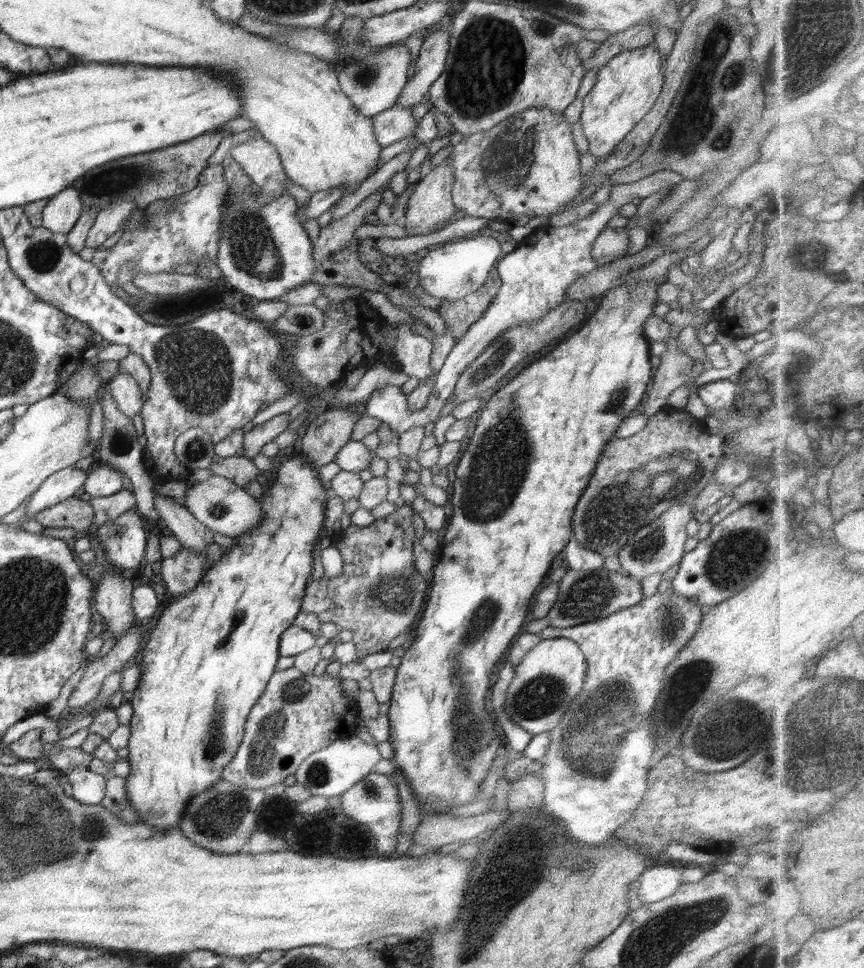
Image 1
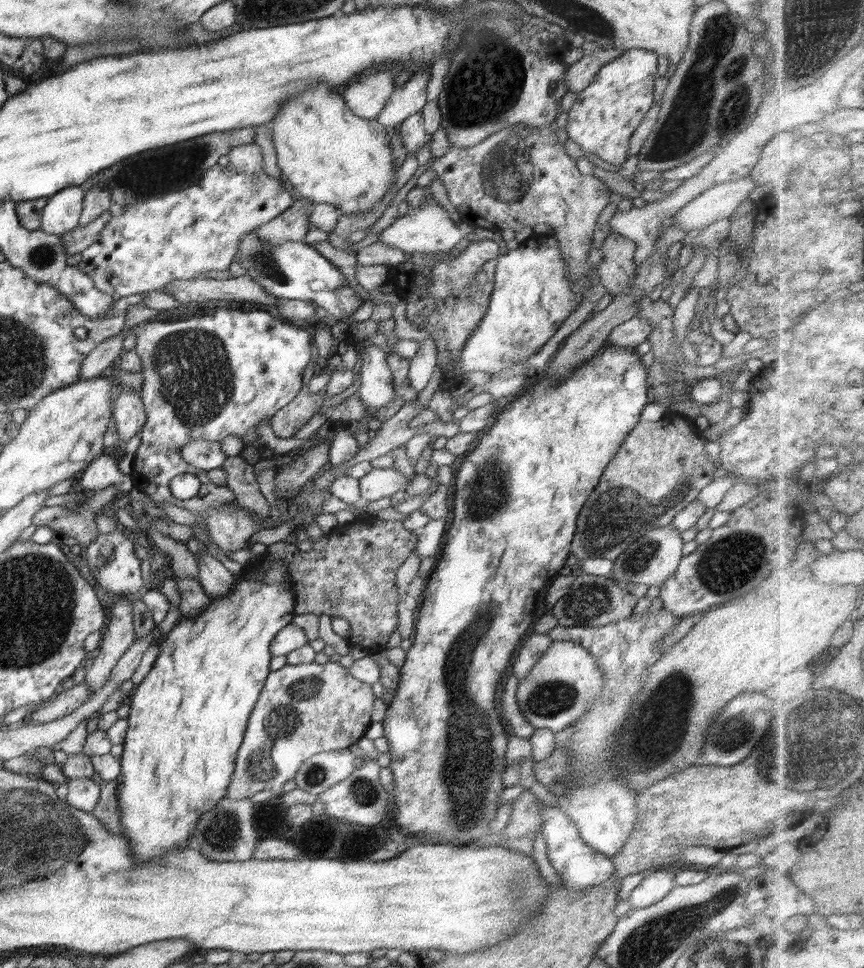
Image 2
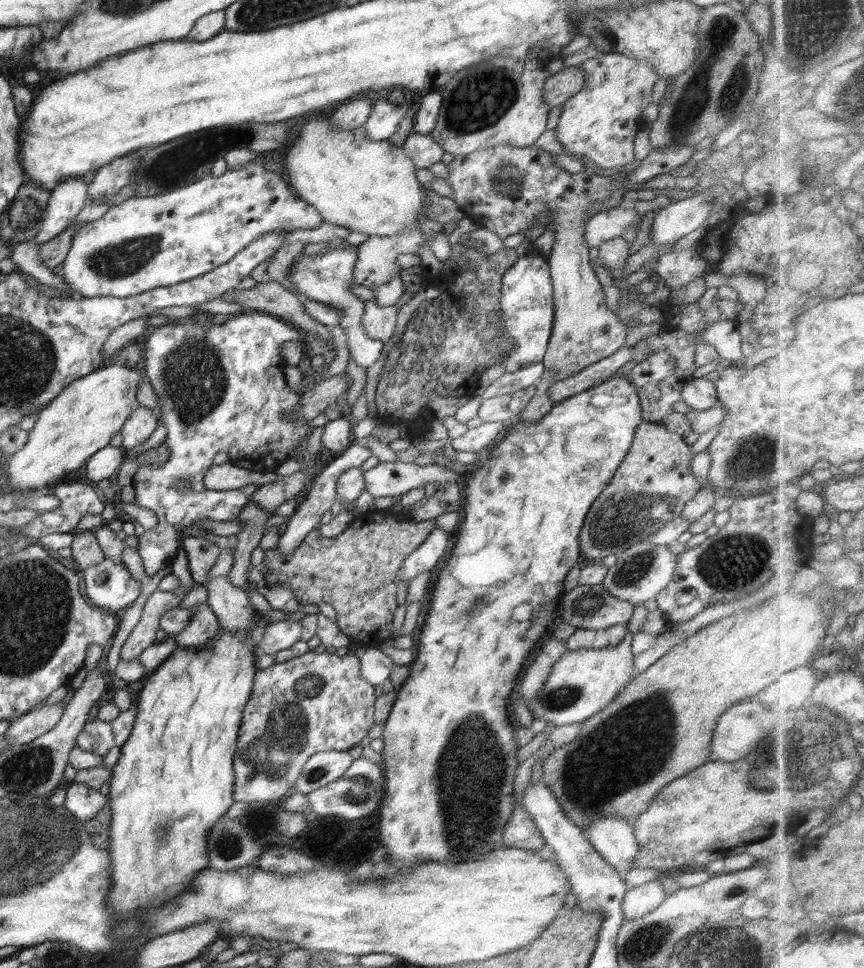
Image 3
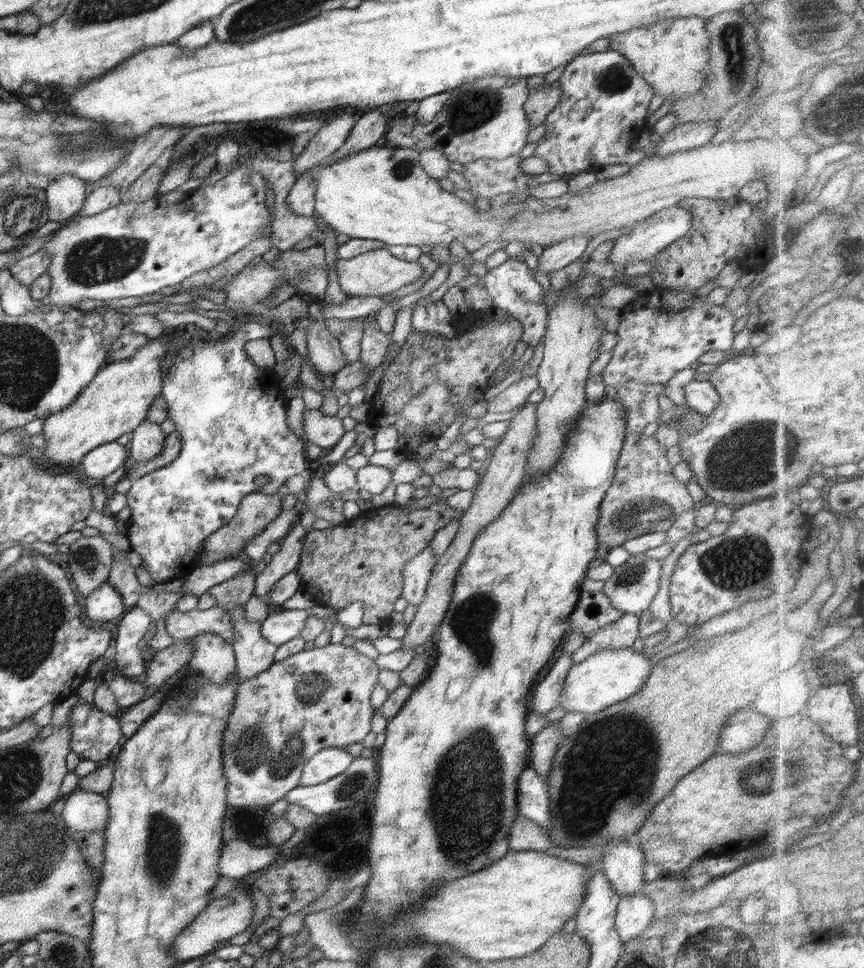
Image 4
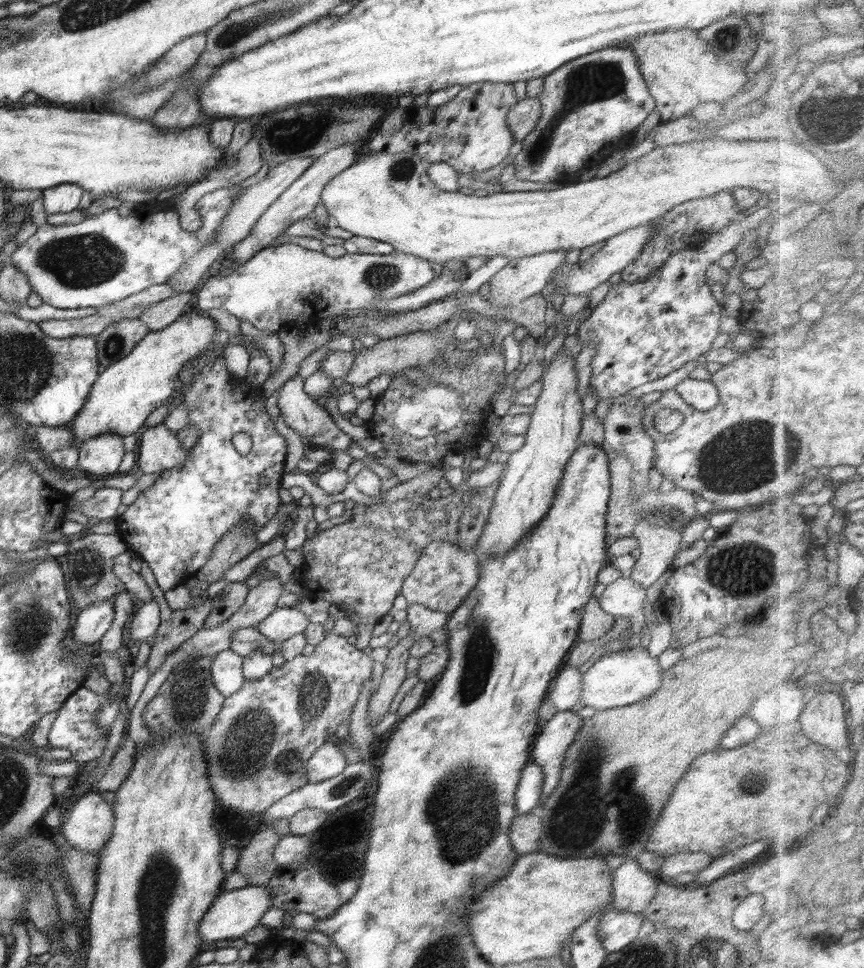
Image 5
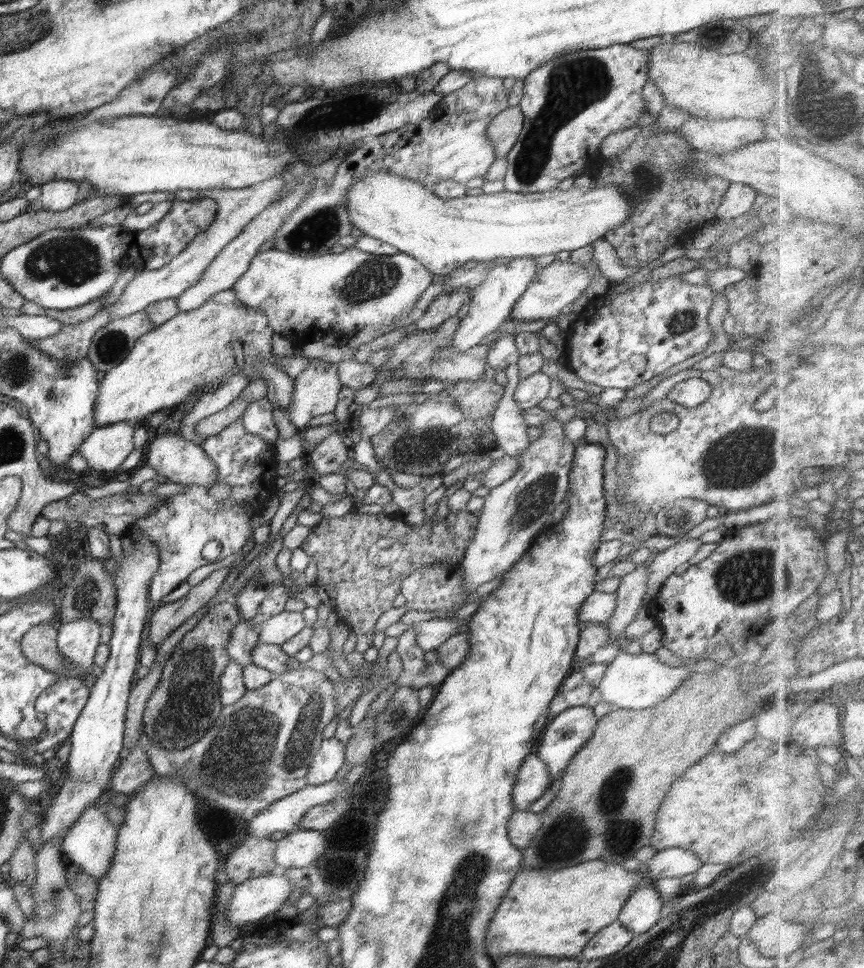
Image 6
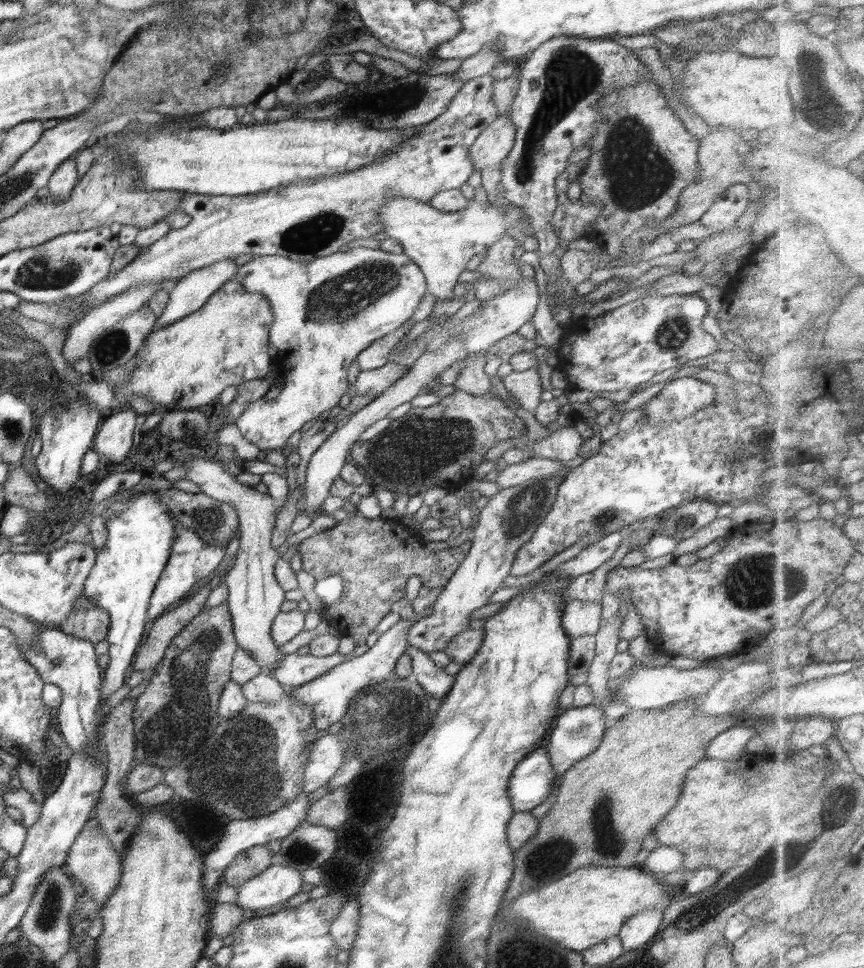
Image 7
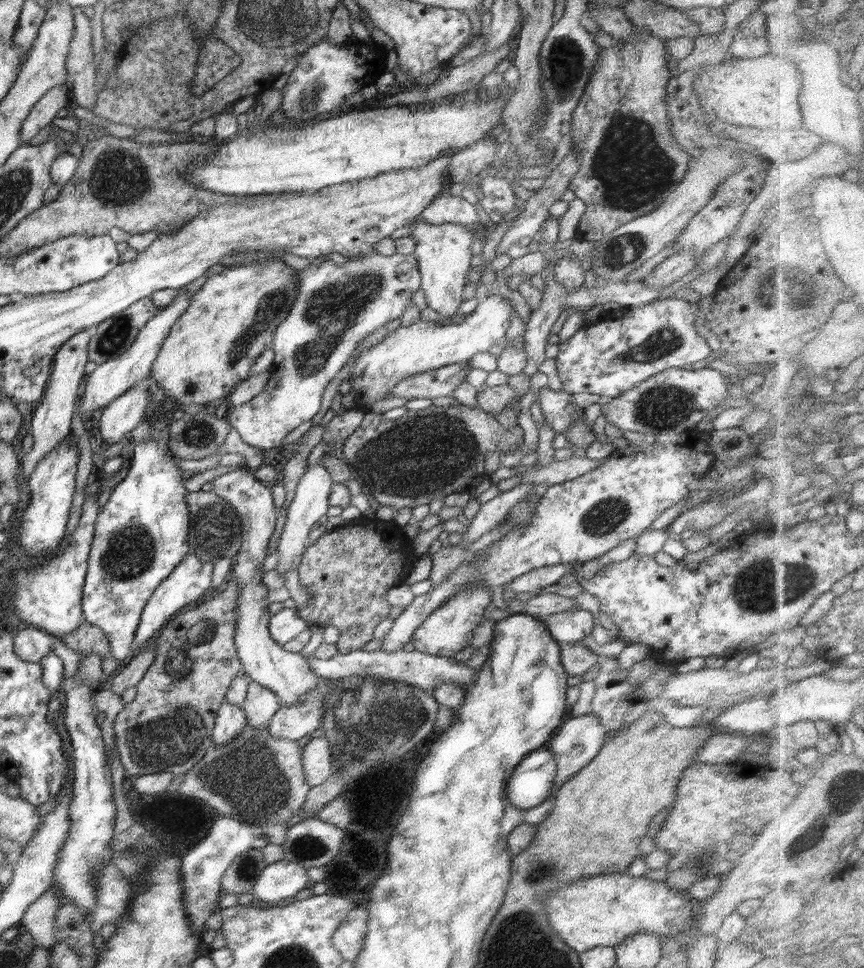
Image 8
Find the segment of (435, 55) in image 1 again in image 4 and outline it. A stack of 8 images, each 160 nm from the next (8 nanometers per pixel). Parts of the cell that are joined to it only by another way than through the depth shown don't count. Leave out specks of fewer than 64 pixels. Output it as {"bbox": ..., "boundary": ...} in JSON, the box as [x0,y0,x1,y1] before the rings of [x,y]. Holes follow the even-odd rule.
{"bbox":[331,110,389,159],"boundary":[[[376,110],[364,114],[362,118],[357,118],[350,130],[349,138],[334,154],[331,154],[332,159],[348,157],[349,154],[383,143],[388,120],[389,118],[384,118]]]}

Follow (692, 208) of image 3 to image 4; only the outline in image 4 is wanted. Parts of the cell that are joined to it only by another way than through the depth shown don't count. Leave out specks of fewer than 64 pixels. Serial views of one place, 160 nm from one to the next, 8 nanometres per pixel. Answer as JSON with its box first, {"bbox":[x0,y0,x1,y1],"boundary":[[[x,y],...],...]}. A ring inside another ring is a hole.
{"bbox":[607,204,692,268],"boundary":[[[682,204],[660,211],[647,217],[646,220],[638,222],[630,230],[630,234],[624,234],[614,241],[614,248],[607,256],[607,260],[613,262],[617,268],[628,264],[640,262],[640,260],[650,260],[652,256],[657,255],[661,250],[668,248],[674,242],[684,238],[688,230],[692,228],[692,217],[690,212]]]}

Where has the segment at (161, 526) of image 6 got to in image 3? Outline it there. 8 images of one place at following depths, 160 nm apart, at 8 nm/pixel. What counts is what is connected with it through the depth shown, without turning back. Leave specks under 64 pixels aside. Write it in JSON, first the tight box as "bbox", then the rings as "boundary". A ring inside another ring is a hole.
{"bbox":[131,311,310,577],"boundary":[[[245,311],[238,315],[234,314],[216,320],[202,320],[202,322],[196,322],[196,320],[194,320],[194,322],[188,322],[188,320],[183,320],[157,326],[152,328],[148,337],[141,343],[143,347],[142,368],[149,383],[154,387],[154,390],[158,395],[159,405],[161,406],[158,420],[164,423],[167,428],[167,438],[164,444],[166,444],[166,448],[168,448],[168,452],[170,452],[168,460],[162,464],[153,464],[152,466],[149,464],[141,464],[131,482],[132,486],[135,488],[135,504],[151,510],[157,516],[157,523],[154,524],[150,530],[147,530],[138,537],[137,550],[143,560],[144,568],[148,576],[152,577],[154,574],[158,574],[163,566],[167,566],[167,564],[169,565],[171,563],[171,560],[177,553],[177,548],[183,546],[183,539],[186,535],[182,536],[180,534],[181,532],[184,532],[186,526],[202,527],[202,522],[204,522],[204,520],[228,522],[228,520],[238,519],[239,512],[245,507],[245,504],[251,500],[252,493],[259,489],[259,484],[252,483],[228,492],[208,490],[208,487],[203,483],[203,476],[206,474],[207,470],[210,470],[210,467],[213,465],[212,460],[215,460],[218,454],[224,453],[224,455],[227,455],[228,462],[239,466],[240,468],[250,470],[251,472],[265,473],[266,471],[274,471],[284,461],[290,459],[290,453],[292,453],[294,449],[304,447],[304,445],[300,445],[299,441],[305,441],[307,435],[310,433],[310,427],[308,426],[307,420],[294,419],[293,421],[289,421],[288,419],[285,419],[285,414],[287,414],[287,412],[291,412],[291,410],[297,408],[301,395],[297,394],[288,386],[284,377],[283,368],[286,367],[287,364],[283,359],[280,347],[284,342],[299,342],[301,347],[308,351],[309,345],[304,344],[301,332],[291,324],[288,324],[285,320],[280,320],[268,313],[261,313],[260,311]],[[183,480],[189,480],[189,489],[186,489],[185,491],[181,489],[181,482],[183,482]]]}

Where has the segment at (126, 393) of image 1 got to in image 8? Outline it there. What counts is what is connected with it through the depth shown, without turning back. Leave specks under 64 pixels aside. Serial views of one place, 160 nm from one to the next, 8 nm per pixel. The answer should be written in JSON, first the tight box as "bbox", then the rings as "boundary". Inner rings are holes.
{"bbox":[211,468,322,705],"boundary":[[[248,468],[235,469],[214,478],[211,482],[212,492],[228,501],[236,514],[240,517],[242,525],[240,550],[235,554],[229,576],[239,584],[238,605],[235,607],[237,616],[236,632],[234,636],[238,658],[243,665],[243,671],[252,681],[260,686],[275,692],[282,705],[298,705],[304,701],[305,696],[320,685],[322,678],[318,678],[310,666],[306,657],[299,653],[286,651],[282,644],[276,643],[268,630],[269,620],[272,616],[269,612],[270,601],[266,588],[261,582],[262,571],[260,567],[266,558],[267,546],[275,529],[279,510],[275,507],[271,488],[266,482],[257,479],[254,472]]]}

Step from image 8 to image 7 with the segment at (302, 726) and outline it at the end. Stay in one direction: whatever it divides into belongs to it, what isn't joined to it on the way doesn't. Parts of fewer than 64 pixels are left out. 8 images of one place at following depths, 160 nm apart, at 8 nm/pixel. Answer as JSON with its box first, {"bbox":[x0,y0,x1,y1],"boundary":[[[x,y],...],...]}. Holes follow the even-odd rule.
{"bbox":[293,618,413,730],"boundary":[[[401,618],[398,623],[379,635],[378,642],[372,648],[368,648],[361,657],[356,656],[354,658],[351,656],[340,665],[329,669],[326,674],[319,678],[300,687],[293,688],[293,698],[312,709],[312,715],[314,715],[313,727],[316,730],[328,729],[342,720],[344,714],[350,708],[352,698],[359,695],[360,691],[370,691],[376,684],[393,679],[398,659],[406,653],[406,649],[410,646],[406,642],[406,636],[412,625],[413,622],[410,619]]]}

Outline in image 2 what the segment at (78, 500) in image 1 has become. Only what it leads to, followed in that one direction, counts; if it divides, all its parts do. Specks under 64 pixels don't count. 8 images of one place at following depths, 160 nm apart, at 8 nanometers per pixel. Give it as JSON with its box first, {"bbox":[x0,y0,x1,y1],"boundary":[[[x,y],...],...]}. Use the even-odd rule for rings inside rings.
{"bbox":[32,487,118,547],"boundary":[[[106,487],[94,492],[86,503],[80,503],[81,509],[70,512],[64,506],[42,506],[33,514],[32,524],[49,526],[60,536],[75,538],[80,547],[88,546],[99,535],[95,521],[108,502],[112,502],[118,487]]]}

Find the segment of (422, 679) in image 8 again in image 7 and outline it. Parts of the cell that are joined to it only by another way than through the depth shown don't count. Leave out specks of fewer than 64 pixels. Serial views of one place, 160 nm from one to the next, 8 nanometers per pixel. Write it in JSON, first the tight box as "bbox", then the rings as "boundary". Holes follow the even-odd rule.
{"bbox":[270,652,349,688],"boundary":[[[336,652],[331,656],[298,656],[288,654],[282,657],[282,661],[278,663],[278,667],[274,671],[270,671],[270,676],[284,688],[296,688],[307,684],[316,678],[326,674],[329,669],[340,665],[343,661],[349,659],[349,656],[344,656]]]}

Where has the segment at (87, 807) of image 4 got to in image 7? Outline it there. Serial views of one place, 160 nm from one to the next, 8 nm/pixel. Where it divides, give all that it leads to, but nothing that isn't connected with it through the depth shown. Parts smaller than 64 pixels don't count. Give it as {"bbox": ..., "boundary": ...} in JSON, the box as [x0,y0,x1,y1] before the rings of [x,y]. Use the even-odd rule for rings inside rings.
{"bbox":[63,819,122,907],"boundary":[[[96,819],[90,820],[70,847],[63,868],[74,880],[80,881],[86,889],[87,895],[98,906],[102,907],[111,898],[114,889],[120,882],[122,874],[121,855],[112,848],[111,842],[103,833],[101,827],[96,825]]]}

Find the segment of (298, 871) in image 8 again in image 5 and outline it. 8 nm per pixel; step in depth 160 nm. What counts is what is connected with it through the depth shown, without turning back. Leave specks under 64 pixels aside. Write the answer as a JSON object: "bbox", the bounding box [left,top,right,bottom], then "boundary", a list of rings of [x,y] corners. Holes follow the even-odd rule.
{"bbox":[198,885,273,944],"boundary":[[[248,885],[236,890],[222,891],[200,921],[198,936],[202,942],[208,944],[214,944],[219,940],[242,939],[260,924],[260,918],[270,910],[272,904],[273,898],[269,890],[263,886]]]}

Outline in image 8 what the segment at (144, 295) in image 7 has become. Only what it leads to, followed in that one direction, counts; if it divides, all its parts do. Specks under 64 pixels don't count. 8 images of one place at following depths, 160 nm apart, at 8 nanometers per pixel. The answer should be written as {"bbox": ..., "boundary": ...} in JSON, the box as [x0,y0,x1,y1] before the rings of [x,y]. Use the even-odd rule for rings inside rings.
{"bbox":[20,328,94,482],"boundary":[[[89,328],[88,331],[85,330],[84,332],[75,334],[54,354],[48,384],[41,398],[40,405],[36,408],[34,414],[32,414],[32,419],[30,419],[29,429],[35,441],[34,446],[20,460],[24,482],[27,482],[30,478],[38,462],[54,451],[71,433],[72,412],[74,412],[77,399],[79,398],[78,388],[80,388],[80,383],[86,378],[84,368],[86,368],[86,362],[89,361],[88,353],[85,351],[93,331],[94,328]]]}

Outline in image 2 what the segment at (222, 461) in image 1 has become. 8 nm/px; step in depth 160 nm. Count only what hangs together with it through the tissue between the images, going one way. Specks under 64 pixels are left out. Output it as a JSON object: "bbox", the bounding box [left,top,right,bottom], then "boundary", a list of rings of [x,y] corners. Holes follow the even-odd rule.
{"bbox":[221,455,272,518],"boundary":[[[238,455],[228,457],[221,468],[227,472],[227,486],[224,490],[234,492],[237,505],[247,508],[255,518],[267,518],[272,507],[260,490],[253,464]]]}

